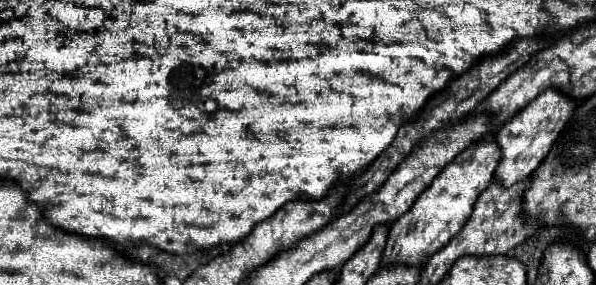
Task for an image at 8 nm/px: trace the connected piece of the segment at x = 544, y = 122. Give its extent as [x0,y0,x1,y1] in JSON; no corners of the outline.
[494,87,576,187]

